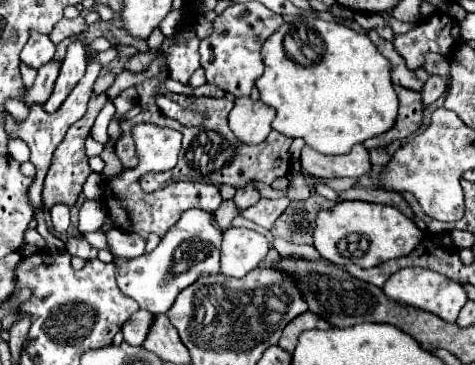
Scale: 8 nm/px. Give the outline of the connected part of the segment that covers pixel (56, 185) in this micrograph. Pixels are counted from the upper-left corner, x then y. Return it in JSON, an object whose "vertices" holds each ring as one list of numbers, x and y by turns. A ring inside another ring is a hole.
{"vertices":[[105,94,101,96,93,96,89,100,89,108,87,108,87,114,69,128,69,132,65,134,63,142,57,146,55,154,53,154,53,162,51,162,51,168,45,176,45,186,43,186,43,206,45,210,51,210,51,206,55,204,67,204,67,206,73,206,83,190,83,184,87,180,87,176,91,174,91,168,89,168,89,162,87,162,87,154,85,154,85,138,87,134,91,132,91,126,99,114,99,110,103,108,105,104]]}

